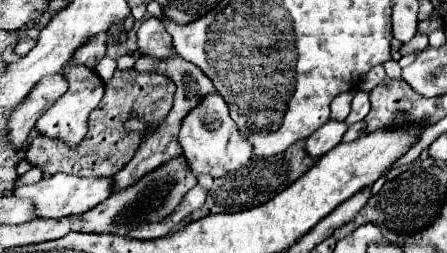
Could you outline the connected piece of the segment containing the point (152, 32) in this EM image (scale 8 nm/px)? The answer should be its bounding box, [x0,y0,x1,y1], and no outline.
[138,16,176,60]

